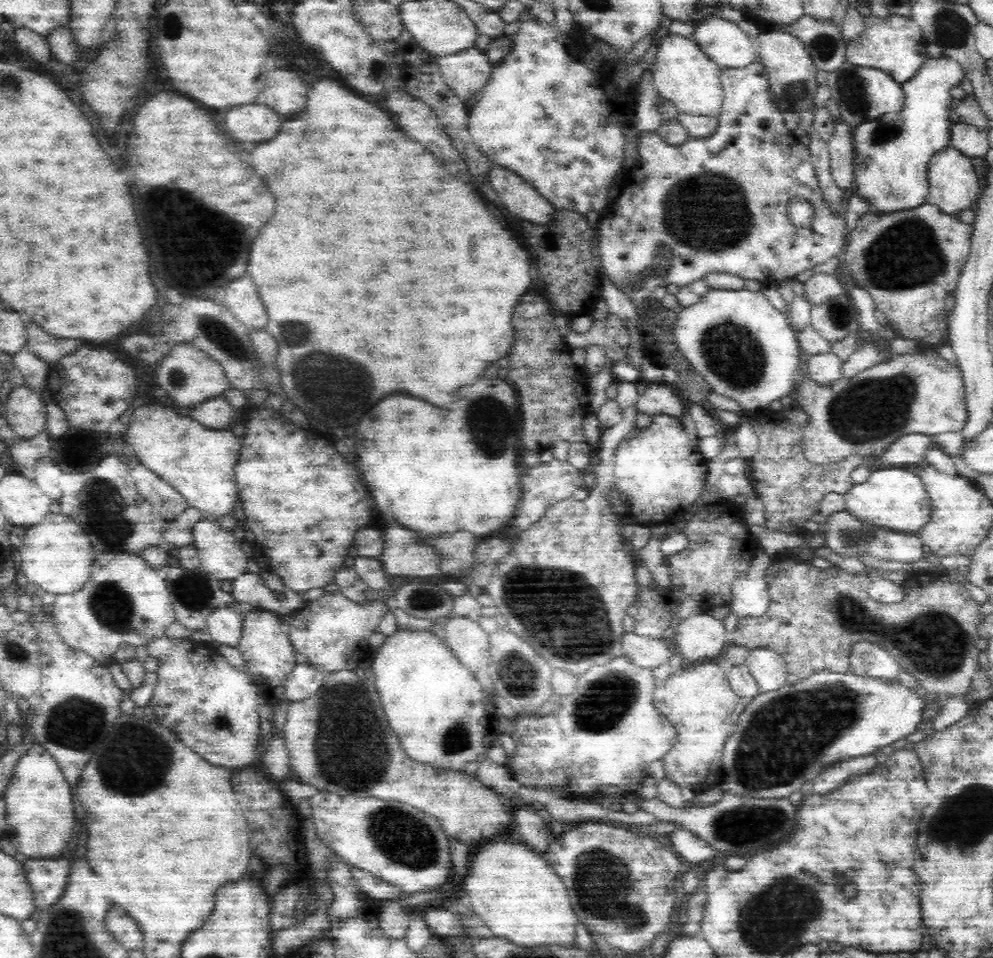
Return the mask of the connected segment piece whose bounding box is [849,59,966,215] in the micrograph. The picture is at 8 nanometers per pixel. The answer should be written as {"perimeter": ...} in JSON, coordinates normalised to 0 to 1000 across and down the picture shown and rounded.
{"perimeter":[[[937,62],[928,70],[922,81],[907,87],[913,105],[911,112],[903,118],[890,118],[857,132],[856,148],[859,157],[859,185],[861,196],[857,205],[868,207],[878,224],[897,224],[908,220],[917,220],[927,213],[935,212],[937,203],[935,172],[939,163],[947,159],[954,150],[955,120],[958,108],[956,93],[965,87],[972,87],[972,73],[958,62]]]}

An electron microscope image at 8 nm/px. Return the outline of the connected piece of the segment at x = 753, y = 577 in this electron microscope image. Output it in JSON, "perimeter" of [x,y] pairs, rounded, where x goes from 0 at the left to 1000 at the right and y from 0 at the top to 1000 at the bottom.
{"perimeter":[[[761,578],[758,581],[757,593],[748,604],[737,609],[738,623],[735,633],[747,644],[762,644],[773,639],[776,624],[773,611],[767,597],[769,589],[775,589],[771,578]]]}

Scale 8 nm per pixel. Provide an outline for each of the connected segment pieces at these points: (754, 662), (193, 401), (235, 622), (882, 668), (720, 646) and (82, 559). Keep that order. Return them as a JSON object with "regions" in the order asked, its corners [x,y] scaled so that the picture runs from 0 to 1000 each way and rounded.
{"regions":[[[[763,675],[754,678],[750,692],[756,703],[765,713],[768,721],[777,721],[789,718],[793,714],[793,700],[791,687],[773,675]]],[[[181,360],[169,372],[166,372],[156,389],[157,397],[163,407],[175,419],[173,425],[176,428],[187,428],[190,432],[193,428],[197,428],[197,424],[207,422],[209,418],[213,418],[218,413],[226,412],[226,409],[232,403],[224,383],[191,360],[186,362]]],[[[239,633],[231,636],[221,635],[209,641],[205,657],[211,662],[213,670],[238,675],[242,664],[242,645]]],[[[867,668],[858,677],[857,699],[864,704],[878,706],[903,706],[905,691],[896,680],[883,670]]],[[[706,637],[688,647],[675,664],[684,672],[686,686],[697,690],[725,683],[734,673],[735,660],[728,645]]],[[[47,535],[40,546],[27,552],[19,571],[19,593],[27,608],[34,610],[38,619],[59,621],[79,616],[89,605],[93,587],[98,581],[81,547],[68,543],[63,537]]]]}

